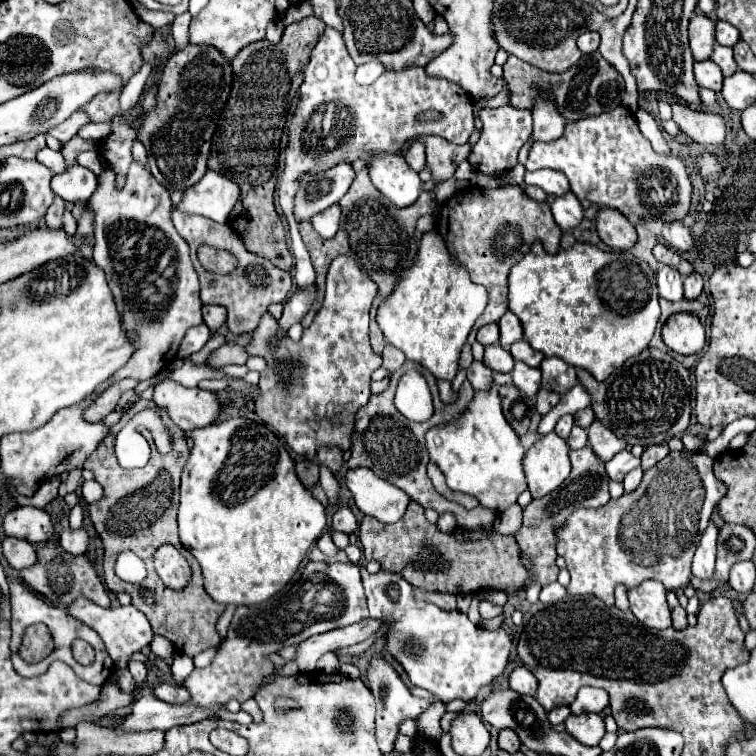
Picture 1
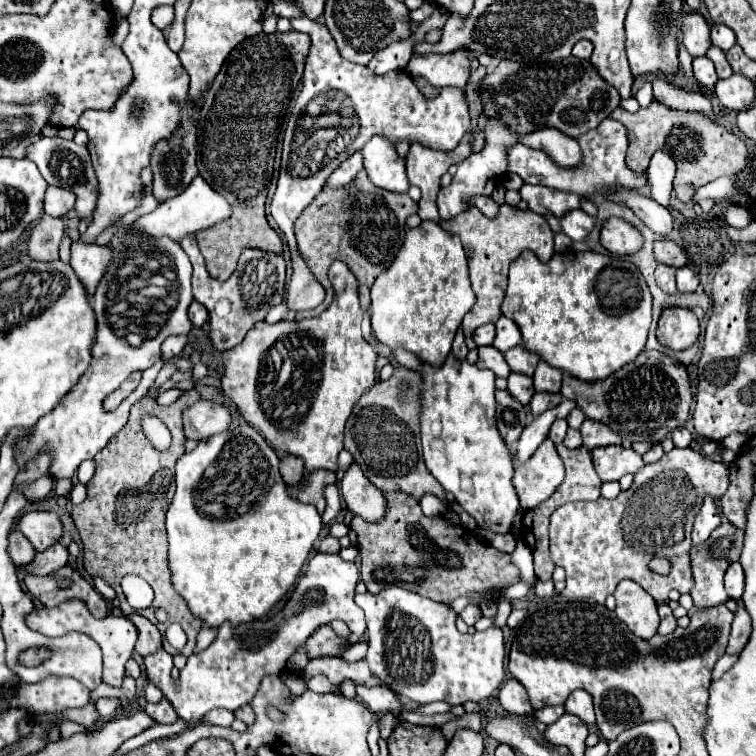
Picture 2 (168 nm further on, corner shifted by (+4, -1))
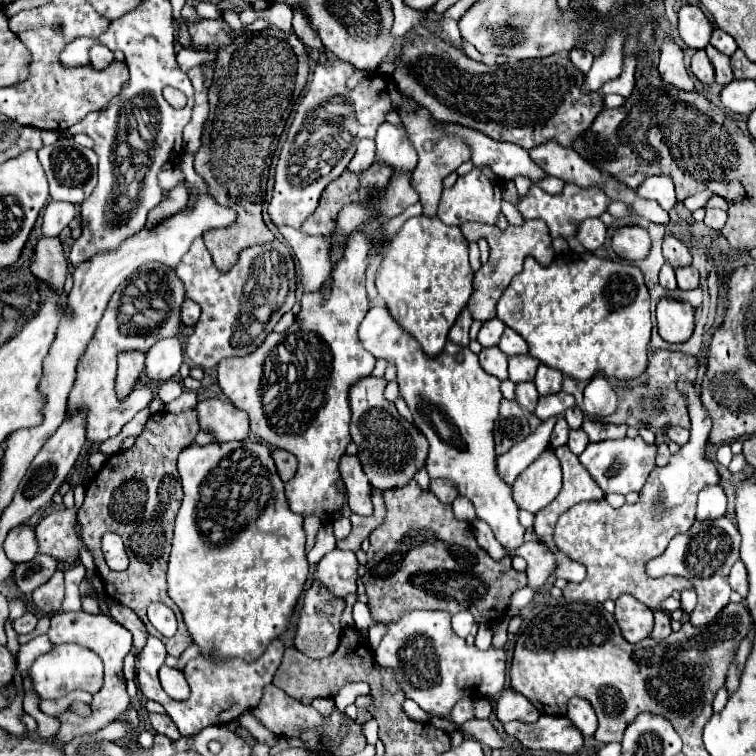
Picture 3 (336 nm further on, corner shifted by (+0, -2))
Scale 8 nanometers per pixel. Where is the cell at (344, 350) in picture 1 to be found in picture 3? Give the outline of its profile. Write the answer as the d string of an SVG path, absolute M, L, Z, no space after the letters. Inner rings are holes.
M354 232L348 238L342 260L334 266L334 284L330 298L324 300L322 290L318 294L302 296L302 312L296 316L294 324L286 332L270 332L268 338L248 356L224 358L218 364L218 384L222 392L232 400L232 404L244 410L250 418L250 430L264 440L270 448L282 448L292 452L298 458L296 476L286 482L286 498L290 510L302 516L318 514L324 522L332 518L332 512L340 508L346 500L342 492L336 490L334 482L340 478L340 458L346 452L346 446L352 442L348 434L350 424L350 388L358 380L366 378L374 370L376 358L368 354L358 340L358 326L368 312L368 296L364 288L364 272L368 266L368 250L372 240L364 234Z

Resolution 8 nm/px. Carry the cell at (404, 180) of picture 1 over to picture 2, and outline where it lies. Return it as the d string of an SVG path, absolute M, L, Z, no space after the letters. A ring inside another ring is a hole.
M372 137L364 149L364 169L376 187L404 193L410 183L404 173L404 159L396 153L396 147L386 137Z

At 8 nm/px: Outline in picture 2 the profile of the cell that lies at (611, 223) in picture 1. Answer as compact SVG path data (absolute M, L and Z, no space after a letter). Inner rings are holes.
M610 217L604 223L600 241L610 253L616 253L616 255L632 255L640 251L644 243L640 231L632 227L628 221L618 219L618 217Z

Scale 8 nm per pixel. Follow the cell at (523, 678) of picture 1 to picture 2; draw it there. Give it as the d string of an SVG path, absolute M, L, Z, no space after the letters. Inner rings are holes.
M514 679L506 681L500 689L498 689L498 701L500 705L512 713L512 715L532 715L534 709L528 701L528 693L522 689L520 683L516 683Z

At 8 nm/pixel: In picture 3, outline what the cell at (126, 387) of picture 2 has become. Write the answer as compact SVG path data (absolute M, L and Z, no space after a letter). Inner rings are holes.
M132 352L132 354L120 354L118 358L118 378L116 378L116 394L118 400L124 400L136 382L140 380L144 372L144 362L146 356L142 352Z

